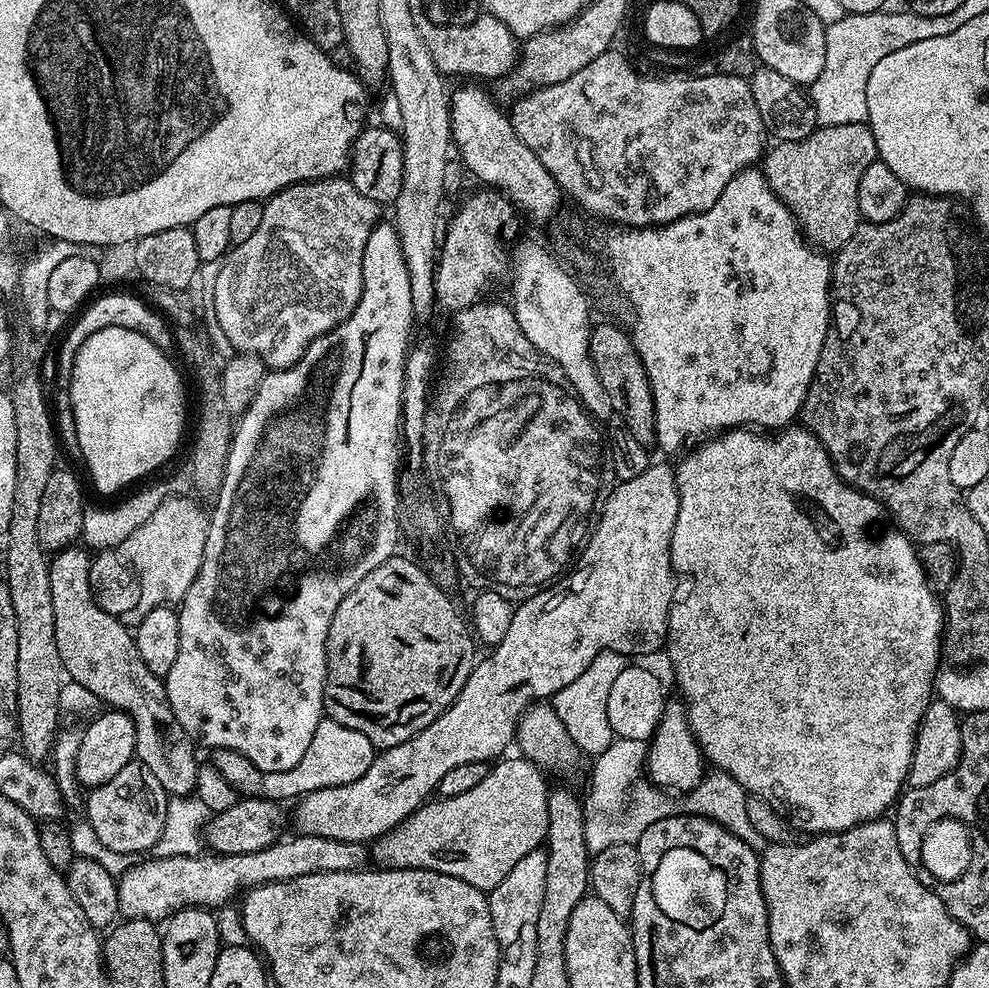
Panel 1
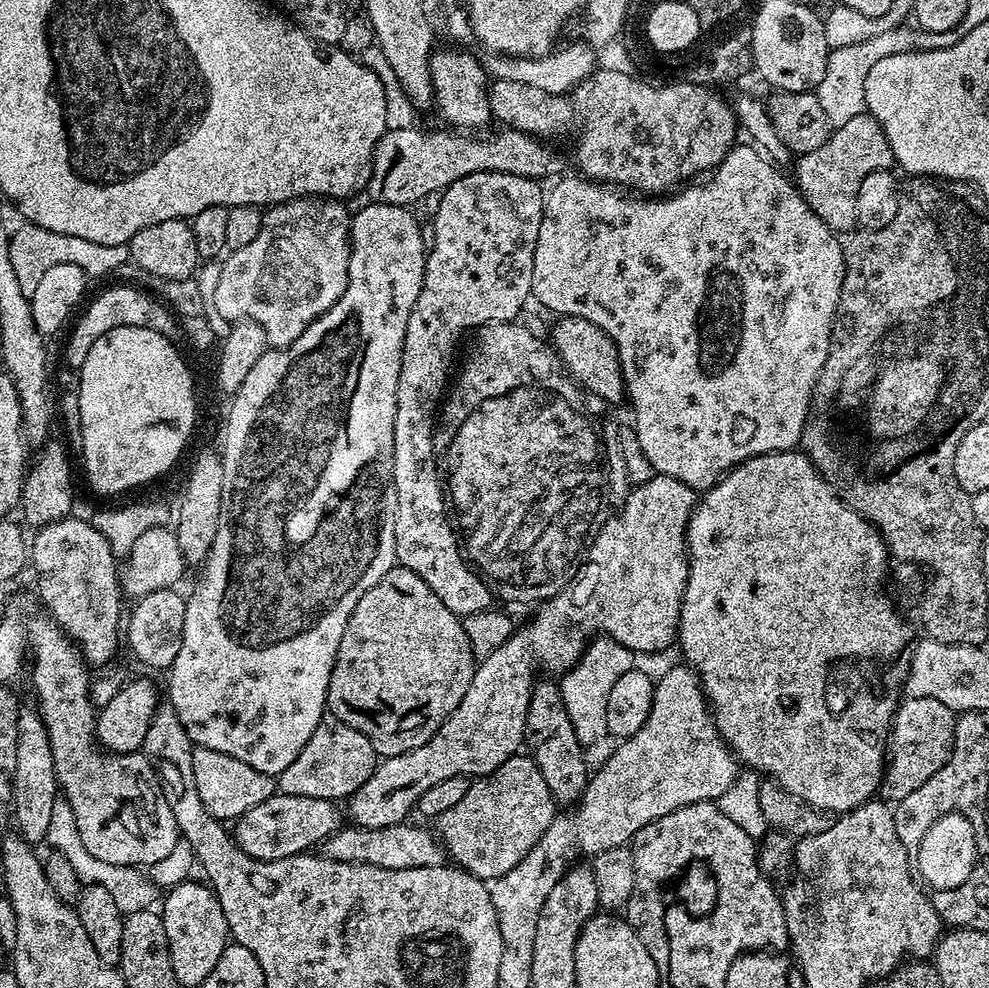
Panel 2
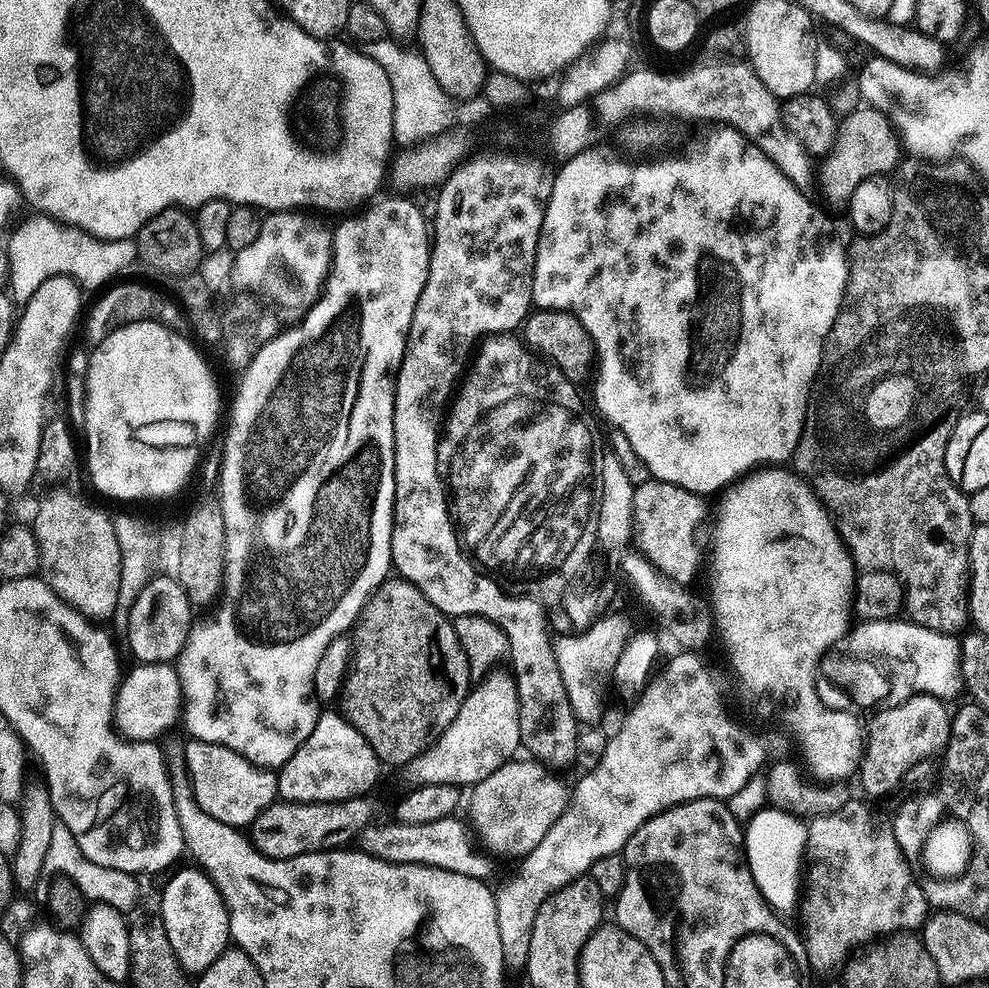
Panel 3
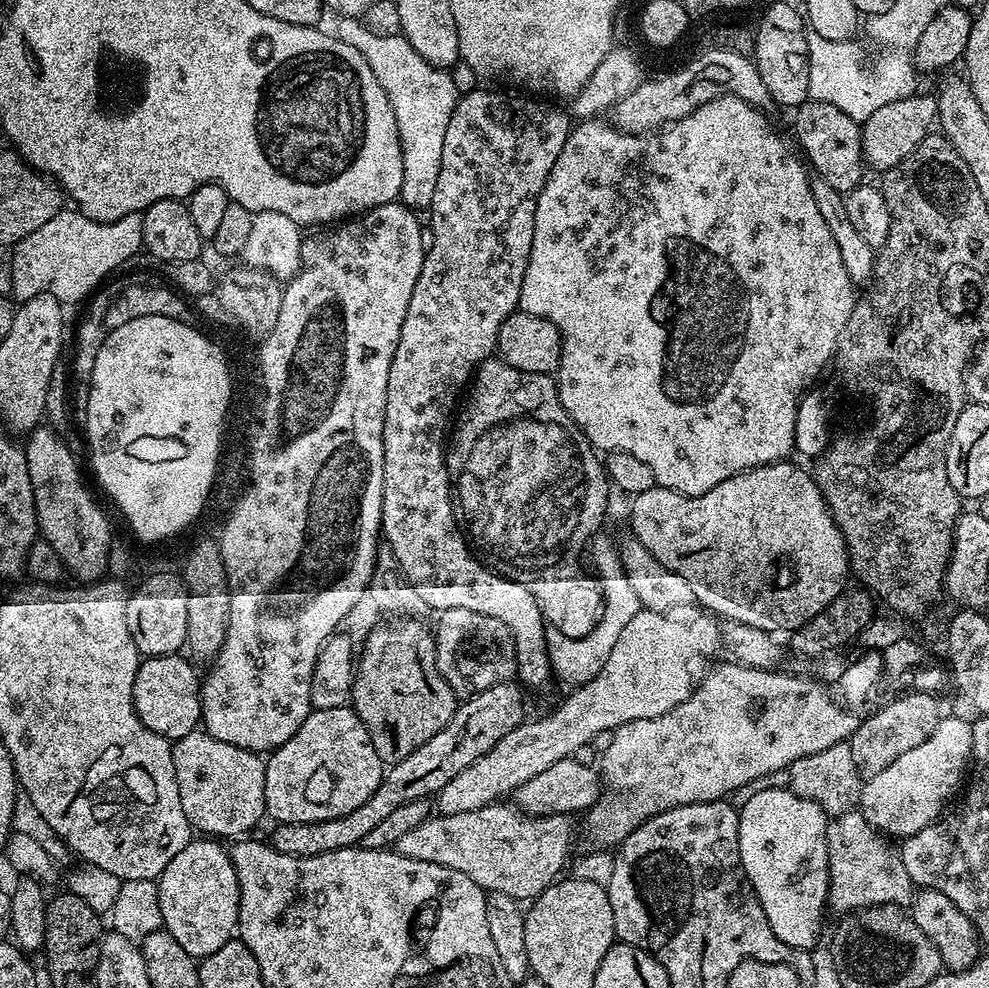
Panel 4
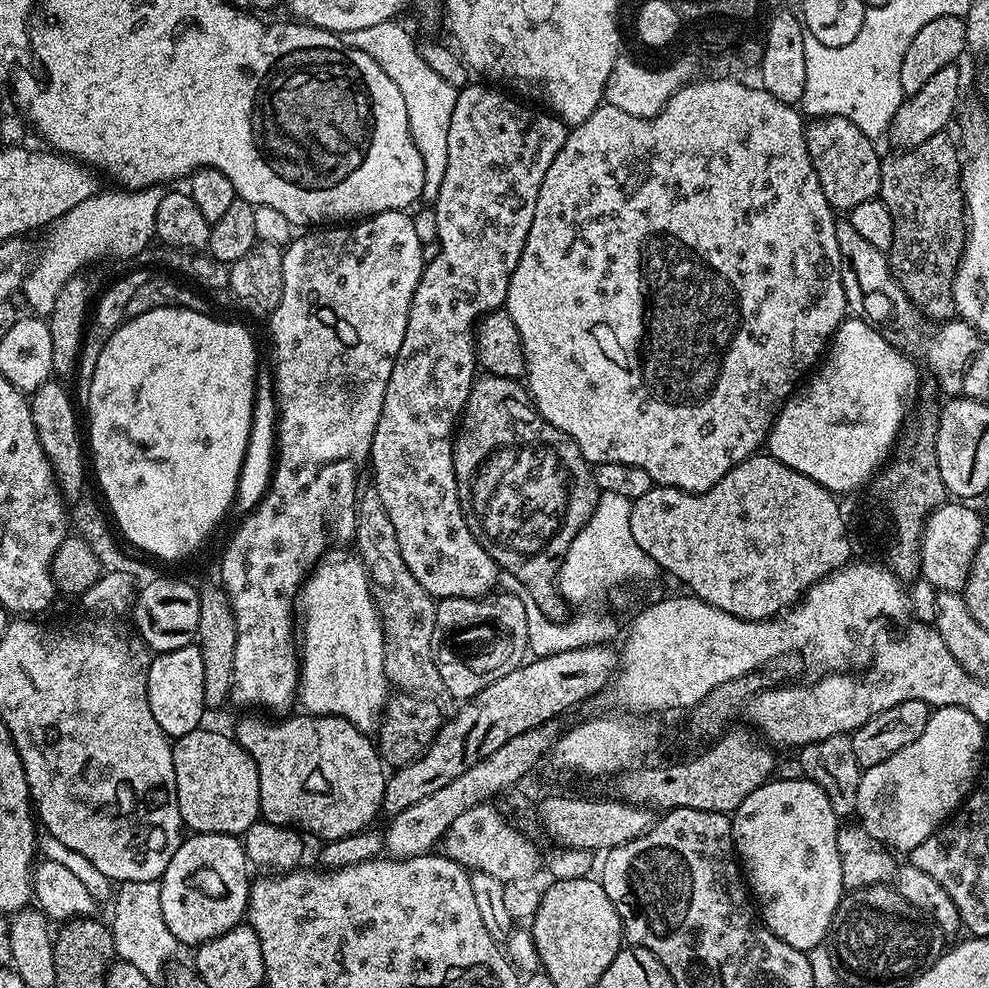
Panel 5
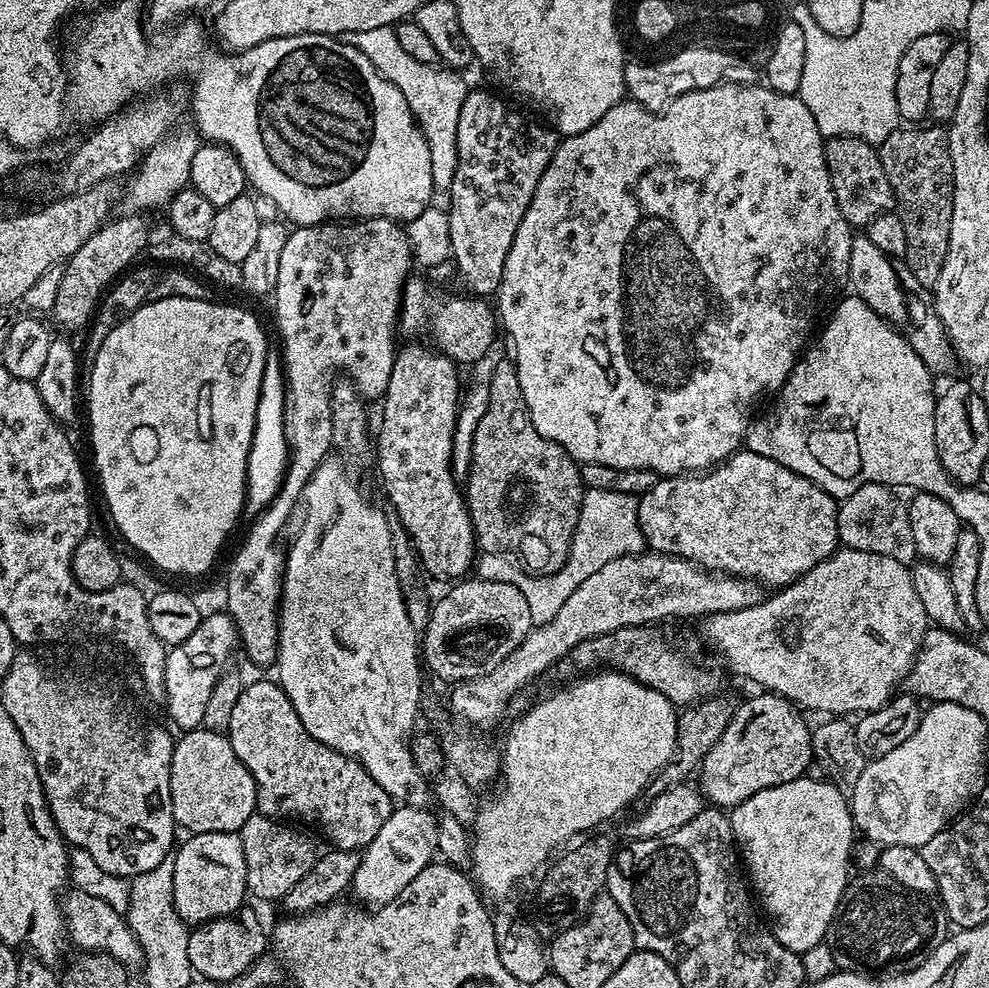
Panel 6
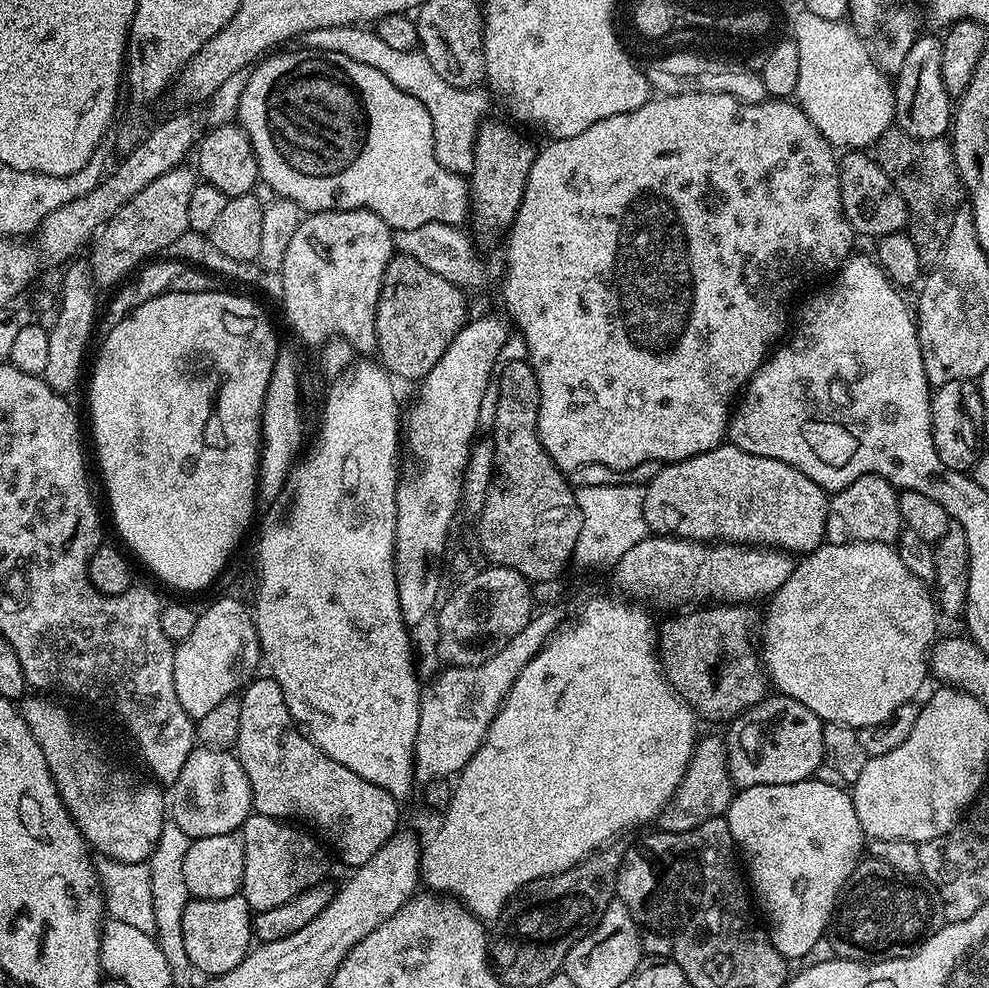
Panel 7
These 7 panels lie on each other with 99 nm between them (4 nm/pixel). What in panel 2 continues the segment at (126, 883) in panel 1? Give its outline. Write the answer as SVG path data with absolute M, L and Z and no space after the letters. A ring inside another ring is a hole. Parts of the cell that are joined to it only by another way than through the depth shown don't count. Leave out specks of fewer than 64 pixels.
M413 822L382 826L381 828L358 828L342 826L318 845L319 851L334 862L369 864L382 870L410 870L422 866L438 866L445 863L443 844L431 831L419 828ZM432 835L432 836L431 836Z

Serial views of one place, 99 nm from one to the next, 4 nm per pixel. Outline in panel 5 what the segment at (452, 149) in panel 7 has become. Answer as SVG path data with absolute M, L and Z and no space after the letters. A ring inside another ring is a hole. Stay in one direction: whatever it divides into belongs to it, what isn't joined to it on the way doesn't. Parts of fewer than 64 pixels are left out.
M397 19L378 22L378 26L365 26L363 30L354 33L354 47L362 50L362 54L370 54L382 70L386 70L386 75L394 81L394 86L398 86L398 91L402 94L402 99L406 102L406 118L410 126L410 138L414 146L418 148L421 155L422 166L422 192L420 200L425 205L435 205L438 198L438 190L442 190L442 178L446 178L446 134L450 134L450 114L454 114L454 102L458 89L450 86L449 82L432 70L422 58L417 41L412 41L412 36L397 23Z

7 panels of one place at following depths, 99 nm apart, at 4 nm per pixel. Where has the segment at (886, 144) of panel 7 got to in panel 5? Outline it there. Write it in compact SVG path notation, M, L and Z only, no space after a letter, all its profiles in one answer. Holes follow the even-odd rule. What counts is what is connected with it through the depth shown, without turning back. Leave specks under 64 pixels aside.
M947 131L926 138L922 146L897 151L897 156L885 155L880 161L879 199L890 210L894 218L894 242L886 253L892 273L896 275L906 294L916 301L917 308L929 317L944 322L953 315L952 279L964 252L966 221L964 218L964 191L960 185L960 157L955 139L948 137Z

